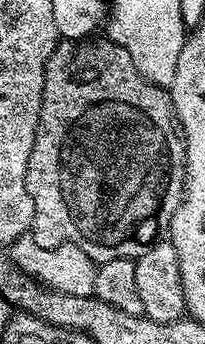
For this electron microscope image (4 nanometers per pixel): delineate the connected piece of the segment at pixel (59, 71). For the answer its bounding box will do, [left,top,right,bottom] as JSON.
[27,35,185,263]

